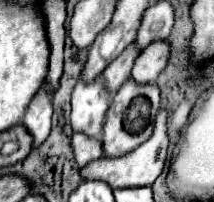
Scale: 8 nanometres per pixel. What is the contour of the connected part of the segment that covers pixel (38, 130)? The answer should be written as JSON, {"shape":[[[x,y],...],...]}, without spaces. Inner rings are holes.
{"shape":[[[48,81],[42,83],[42,87],[34,95],[34,101],[30,101],[30,105],[26,109],[26,115],[22,119],[22,123],[26,125],[26,129],[34,137],[34,145],[42,143],[50,133],[50,117],[52,117],[54,93],[56,93],[56,89]]]}

